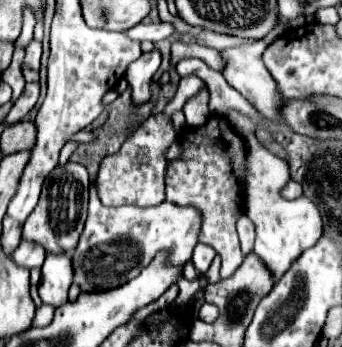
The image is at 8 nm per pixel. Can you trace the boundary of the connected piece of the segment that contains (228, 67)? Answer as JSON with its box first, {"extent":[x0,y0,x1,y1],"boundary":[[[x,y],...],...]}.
{"extent":[220,41,284,121],"boundary":[[[254,41],[254,43],[242,43],[238,47],[230,47],[220,51],[222,59],[224,59],[224,69],[222,75],[228,81],[228,85],[232,85],[238,93],[242,93],[248,101],[252,101],[252,105],[256,105],[256,109],[266,117],[276,121],[278,119],[278,109],[280,103],[284,101],[284,97],[278,93],[276,89],[276,81],[272,79],[272,75],[268,73],[268,69],[262,63],[262,53],[266,49],[264,41]]]}

